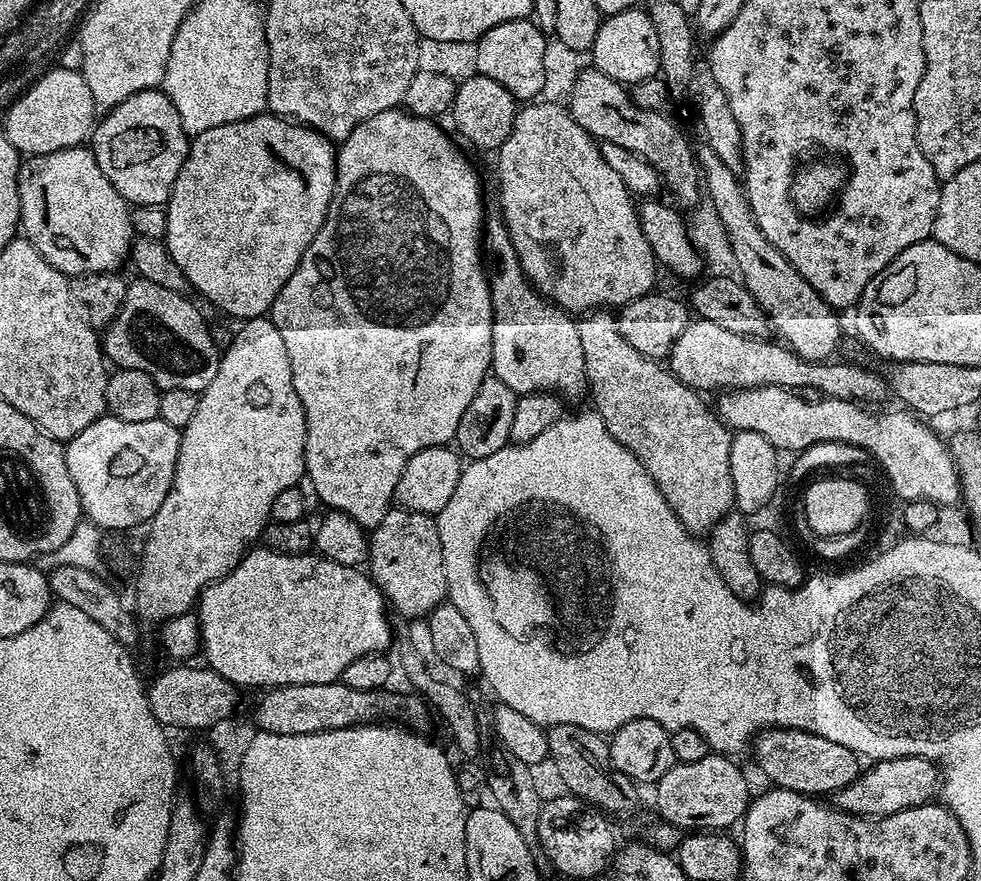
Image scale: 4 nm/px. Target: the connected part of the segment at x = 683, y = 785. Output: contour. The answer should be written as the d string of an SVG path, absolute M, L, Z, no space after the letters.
M709 754L699 762L676 763L673 768L666 770L666 774L662 774L662 778L654 785L659 819L677 830L728 830L731 824L739 825L748 810L750 795L748 796L748 780L736 764L739 763L733 757Z

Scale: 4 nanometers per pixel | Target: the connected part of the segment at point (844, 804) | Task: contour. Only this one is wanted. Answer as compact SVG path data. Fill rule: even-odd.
M903 756L889 760L875 761L865 767L860 777L850 786L834 793L835 807L851 816L866 816L875 818L898 814L902 810L920 808L933 799L932 796L941 791L942 772L935 760L927 760L921 756ZM872 767L872 768L868 768Z

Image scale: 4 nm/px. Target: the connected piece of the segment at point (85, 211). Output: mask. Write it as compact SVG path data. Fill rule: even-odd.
M91 147L67 148L54 154L27 157L20 166L18 194L23 235L43 254L46 262L50 262L50 266L69 278L91 272L116 272L123 264L125 267L134 239L130 205L114 186L110 186L110 178L102 174Z

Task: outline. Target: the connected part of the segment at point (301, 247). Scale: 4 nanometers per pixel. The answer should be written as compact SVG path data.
M271 114L251 116L238 122L226 122L226 126L213 126L212 129L202 130L202 134L191 137L186 162L182 162L178 178L174 178L172 193L166 205L166 234L163 239L170 258L178 262L178 270L182 270L187 287L193 288L197 297L205 296L218 311L233 316L236 322L263 317L278 298L282 286L286 286L290 274L294 274L302 254L310 246L310 242L314 242L318 230L322 230L322 222L328 213L336 185L336 153L333 141L327 140L321 132Z

